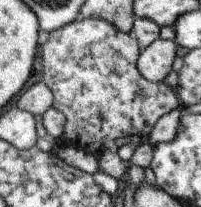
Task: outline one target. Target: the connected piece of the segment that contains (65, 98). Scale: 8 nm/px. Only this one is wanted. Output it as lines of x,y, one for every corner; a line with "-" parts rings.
85,18
85,19
76,19
74,22
67,24
66,26
60,27
58,30
52,31
49,33
46,44
42,46
43,54
43,81
46,83
46,86
52,91
54,102
53,107
57,108
64,116
66,117
65,127
63,136
60,137
64,144
67,146
72,146
80,150
85,150
88,153
93,154
99,162
99,172
105,172
110,174
117,180
119,180
124,173
127,174
128,168
131,166
131,162
124,162
120,157
118,157
118,149
124,144
132,145
142,145
149,142
150,131
158,119
164,114
168,114
171,110
179,109
181,106
179,98
175,93
175,89
171,86
168,86
164,81
163,82
150,82
147,81
137,67
137,60
139,54
141,53
141,48
139,47
139,42
136,38
132,38
129,33
122,32
118,30
112,23
105,21
104,19
94,19
94,18

